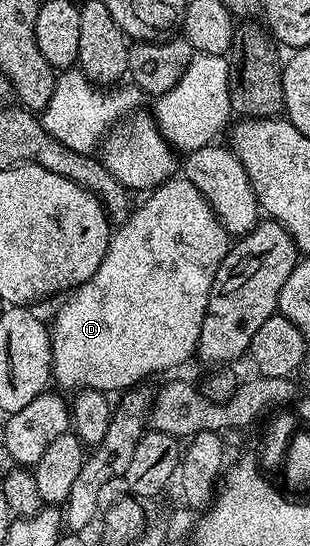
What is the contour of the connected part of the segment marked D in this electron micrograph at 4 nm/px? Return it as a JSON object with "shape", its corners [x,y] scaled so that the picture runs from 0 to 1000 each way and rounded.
{"shape":[[[558,324],[516,337],[474,359],[465,374],[442,377],[426,392],[358,425],[342,456],[342,471],[329,471],[329,485],[281,511],[265,524],[242,527],[203,549],[206,557],[181,570],[181,586],[161,592],[168,617],[168,694],[177,707],[206,720],[242,720],[261,712],[294,712],[339,720],[397,720],[442,705],[461,703],[484,687],[513,679],[542,679],[552,672],[581,672],[606,656],[632,650],[639,617],[652,610],[652,588],[671,571],[671,538],[684,527],[690,507],[716,485],[742,451],[735,423],[710,408],[690,383],[597,324]]]}

